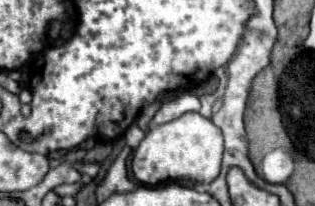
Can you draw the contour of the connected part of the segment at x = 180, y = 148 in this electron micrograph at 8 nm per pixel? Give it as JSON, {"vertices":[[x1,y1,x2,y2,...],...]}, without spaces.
{"vertices":[[187,112,167,124,151,128,149,134,145,134,133,152,131,170,135,180,143,186,159,186,165,182,207,184,217,178,221,156,221,130,217,130,217,126,213,126,213,122,209,122,209,118,203,118,199,112]]}

